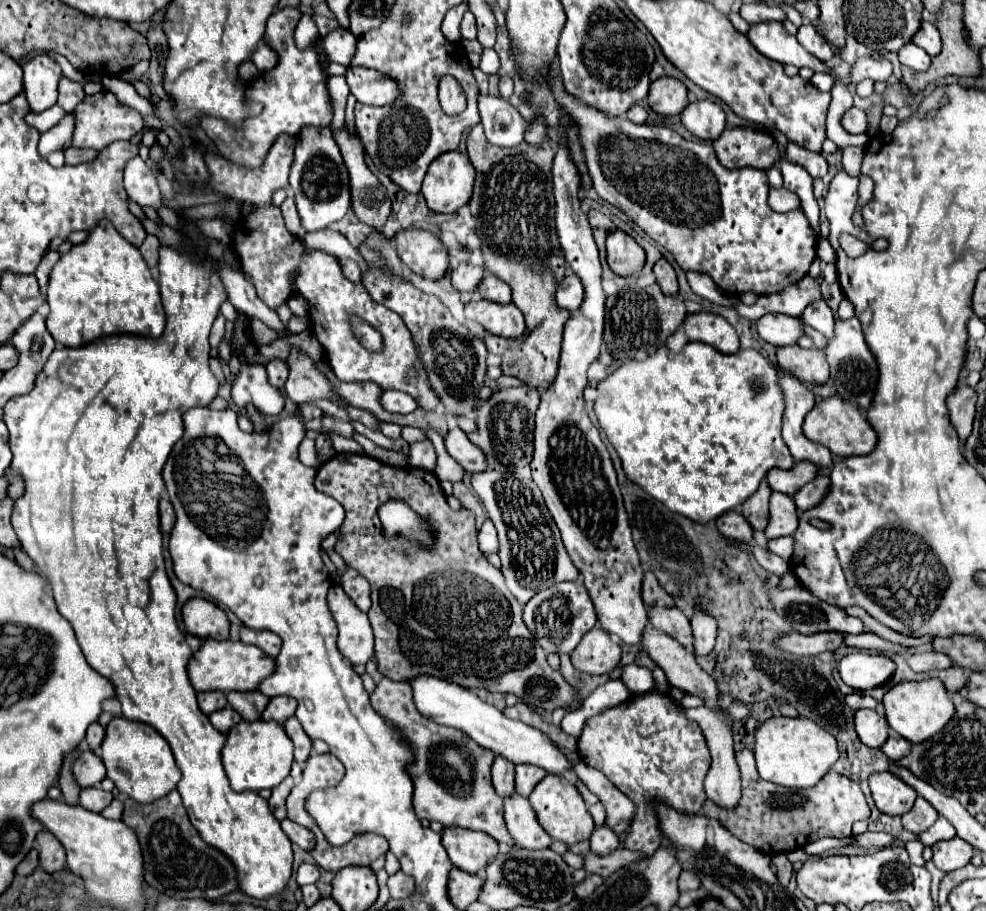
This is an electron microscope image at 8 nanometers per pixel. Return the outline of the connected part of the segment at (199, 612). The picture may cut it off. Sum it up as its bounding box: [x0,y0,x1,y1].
[182,599,228,639]

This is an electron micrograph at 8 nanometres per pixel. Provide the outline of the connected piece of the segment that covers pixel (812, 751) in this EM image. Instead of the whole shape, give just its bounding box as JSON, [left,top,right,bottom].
[754,717,838,787]

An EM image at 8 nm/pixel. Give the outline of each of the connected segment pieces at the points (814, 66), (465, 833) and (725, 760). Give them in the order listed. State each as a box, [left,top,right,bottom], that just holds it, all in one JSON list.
[[746,21,834,77],[442,827,498,873],[684,707,740,809]]

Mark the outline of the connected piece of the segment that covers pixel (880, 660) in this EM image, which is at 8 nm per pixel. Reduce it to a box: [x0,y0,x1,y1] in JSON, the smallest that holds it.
[838,653,896,691]

